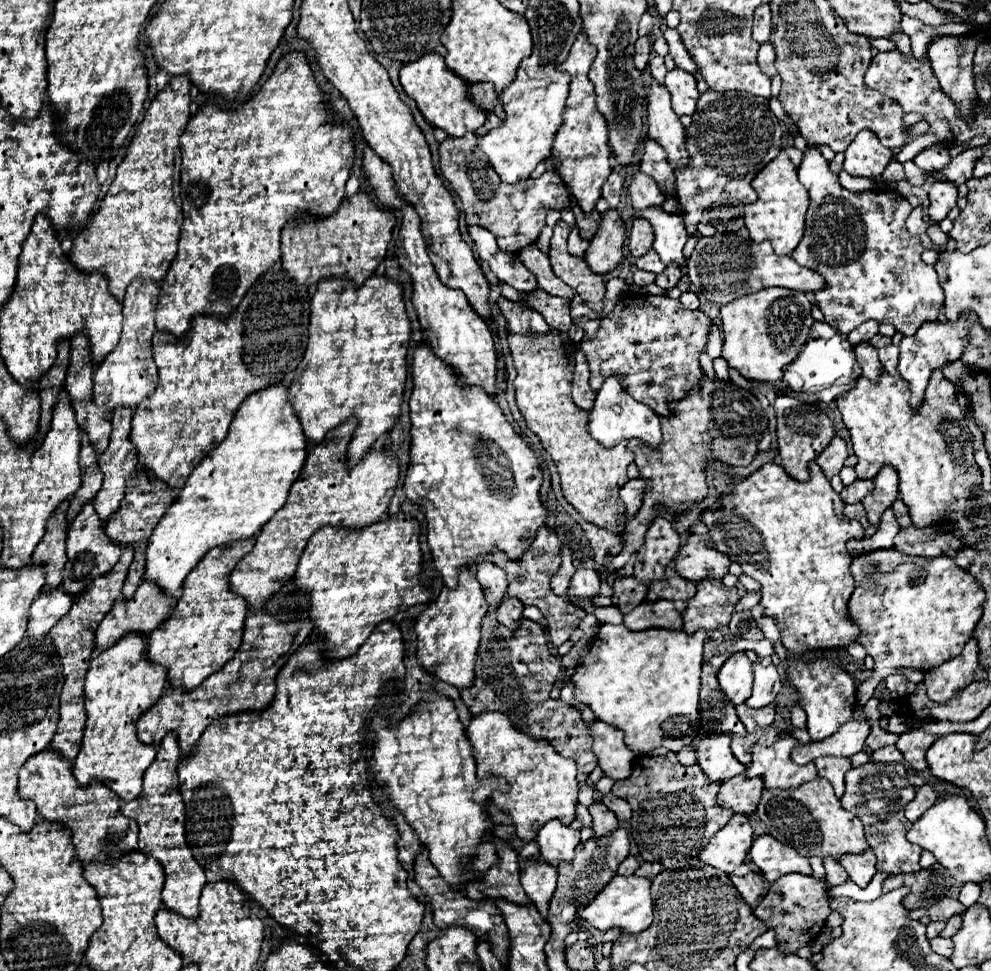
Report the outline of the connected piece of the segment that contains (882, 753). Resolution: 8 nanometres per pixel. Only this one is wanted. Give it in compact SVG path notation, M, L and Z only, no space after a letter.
M885 746L885 748L879 748L875 752L871 752L871 758L875 762L883 762L883 764L895 764L895 762L903 762L903 756L899 752L897 746Z

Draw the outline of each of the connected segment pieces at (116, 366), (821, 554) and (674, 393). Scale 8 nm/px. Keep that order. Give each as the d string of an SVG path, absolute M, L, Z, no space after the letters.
M133 280L123 300L123 332L117 348L105 356L93 374L93 402L101 408L115 410L117 406L137 408L157 388L157 366L151 356L151 338L155 332L155 308L159 284L153 280Z
M775 462L763 464L747 478L715 472L713 484L719 492L721 508L705 510L701 514L715 548L737 562L749 578L761 584L759 604L765 608L763 614L773 618L779 626L781 642L789 654L803 654L811 648L841 648L853 642L859 634L859 628L847 616L847 600L853 594L855 584L849 572L851 554L847 552L845 542L849 538L861 538L863 526L857 520L845 520L845 504L831 488L821 468L817 468L815 462L809 462L809 470L811 476L807 482L791 478L785 468Z
M625 296L617 302L617 306L601 320L577 320L577 324L583 328L585 338L581 340L579 348L585 352L589 368L591 368L591 388L597 392L605 380L605 376L619 372L625 376L625 388L627 392L647 404L655 414L667 416L669 408L667 402L679 400L685 396L685 392L697 384L701 384L701 366L699 366L699 352L705 350L707 344L707 332L711 320L701 310L687 310L681 306L679 300L671 300L667 296Z

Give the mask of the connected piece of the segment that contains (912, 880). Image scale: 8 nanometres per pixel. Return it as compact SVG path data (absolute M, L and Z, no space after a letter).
M933 864L931 868L921 868L919 872L909 874L893 874L883 882L883 892L889 892L899 886L909 886L911 892L903 898L905 908L929 908L939 898L947 896L953 886L953 876L941 864Z

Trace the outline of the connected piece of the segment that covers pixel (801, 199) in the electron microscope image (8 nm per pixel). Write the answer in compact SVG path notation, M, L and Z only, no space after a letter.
M785 152L771 160L755 178L753 188L757 192L757 200L745 206L745 226L751 234L753 242L769 240L773 244L775 254L791 254L805 230L805 212L809 206L809 194L797 180L797 168L787 158Z

